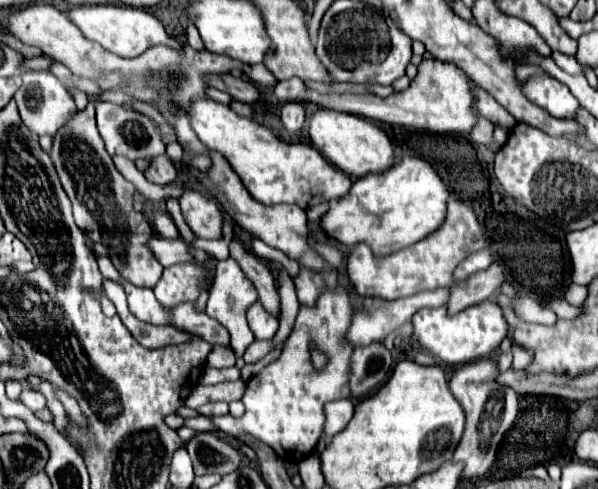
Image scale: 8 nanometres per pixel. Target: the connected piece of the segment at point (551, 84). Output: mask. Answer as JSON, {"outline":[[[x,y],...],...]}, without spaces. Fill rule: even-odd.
{"outline":[[[531,76],[525,82],[525,94],[555,118],[571,120],[581,108],[569,88],[551,76]]]}

